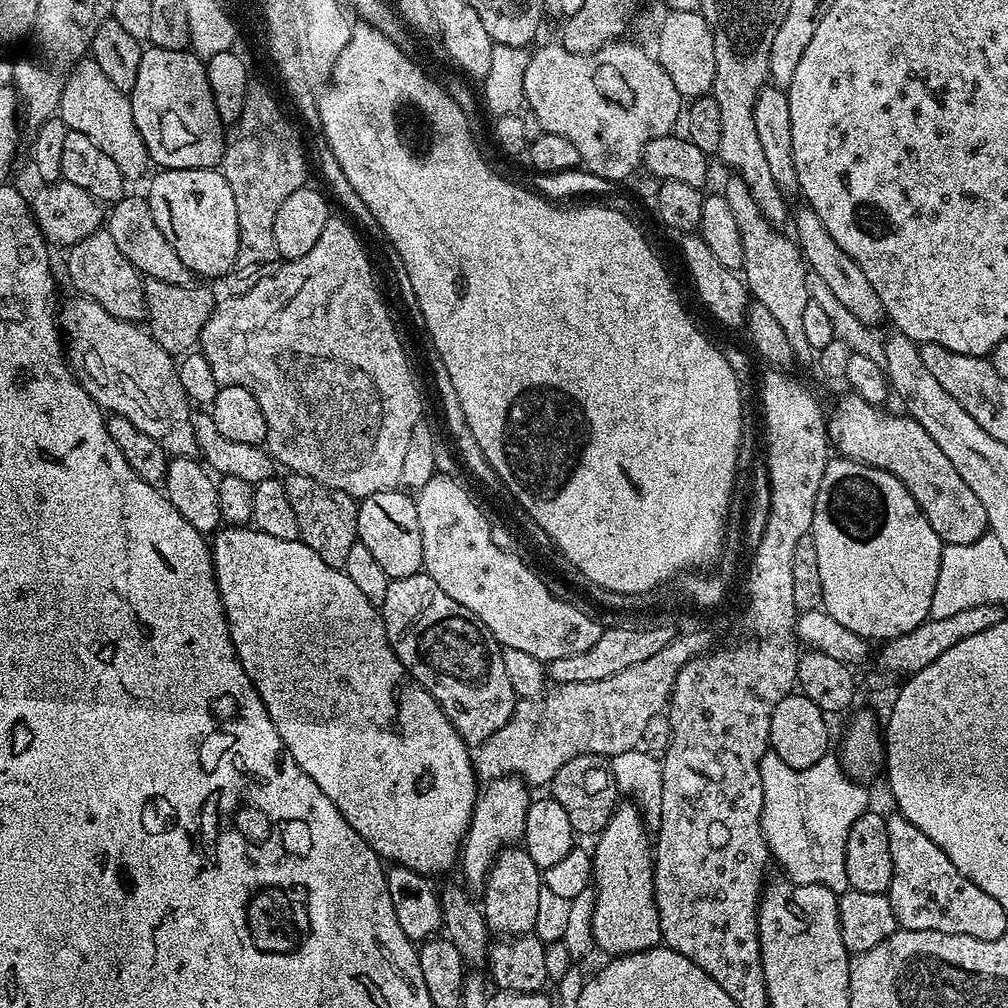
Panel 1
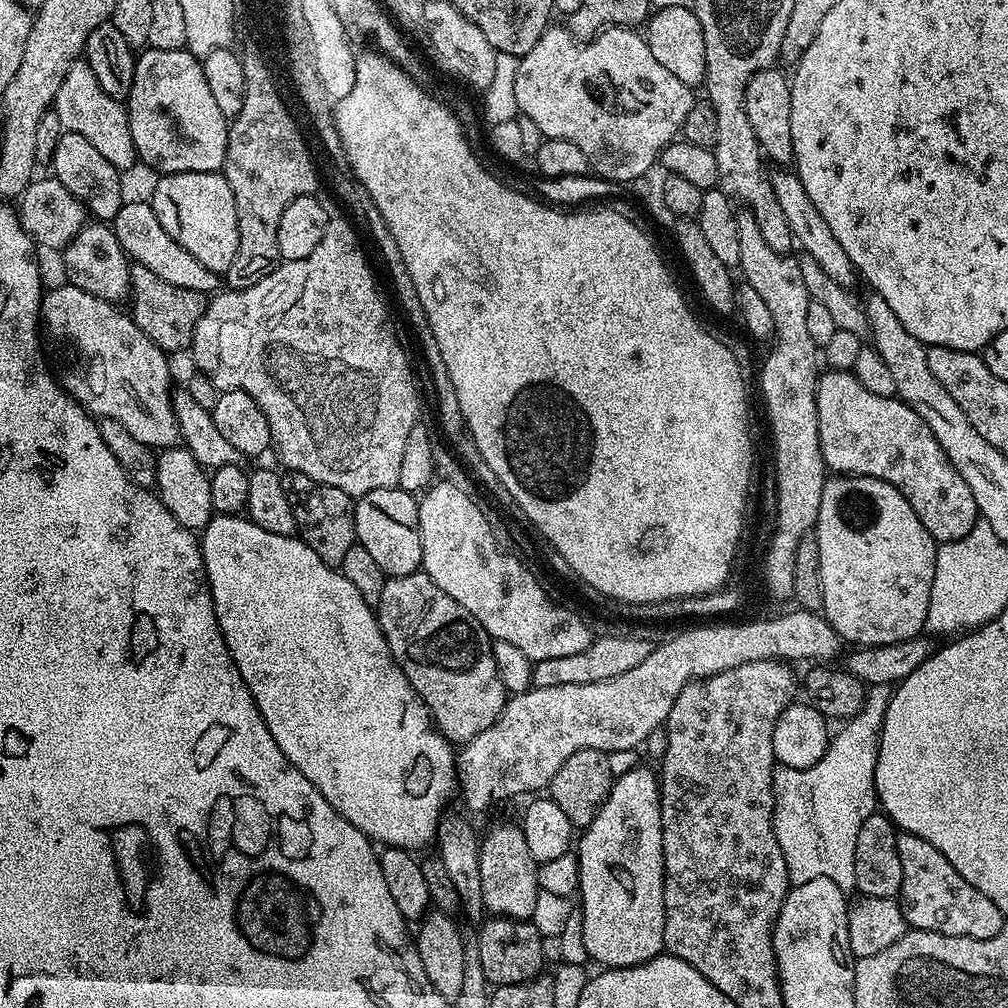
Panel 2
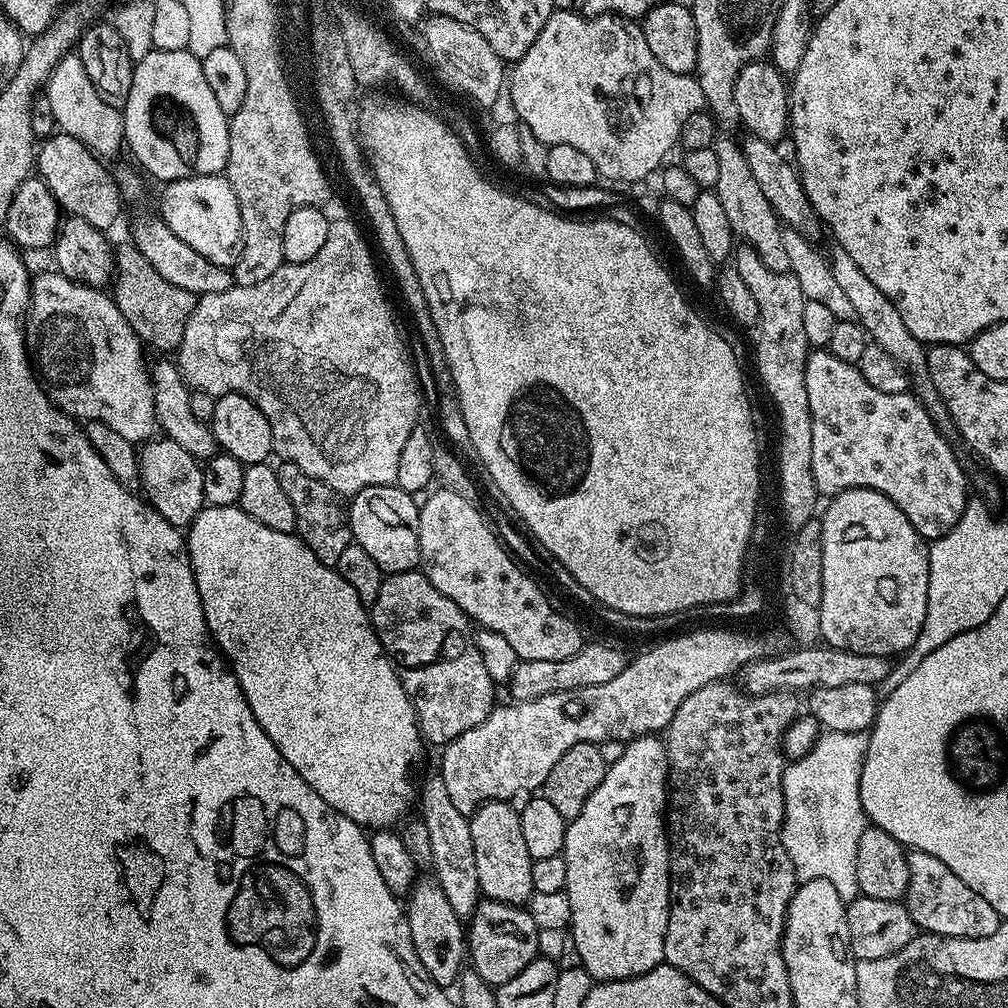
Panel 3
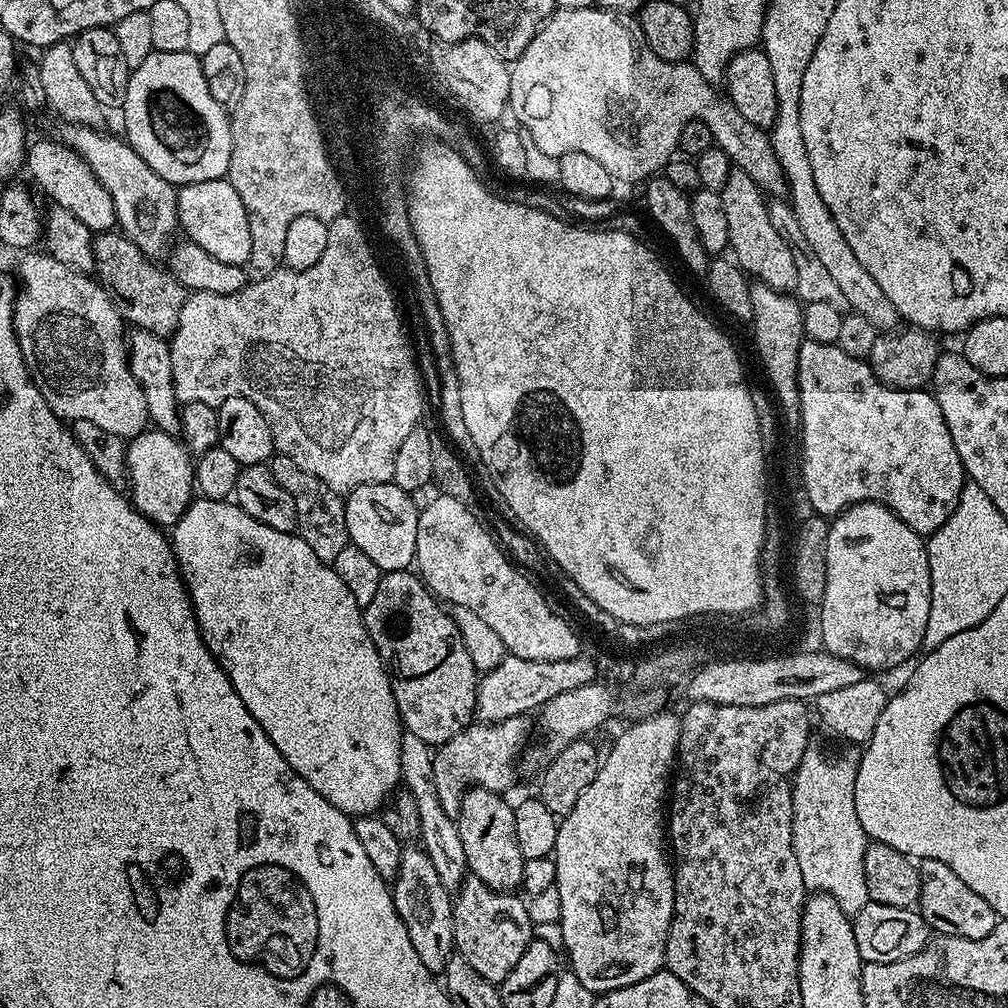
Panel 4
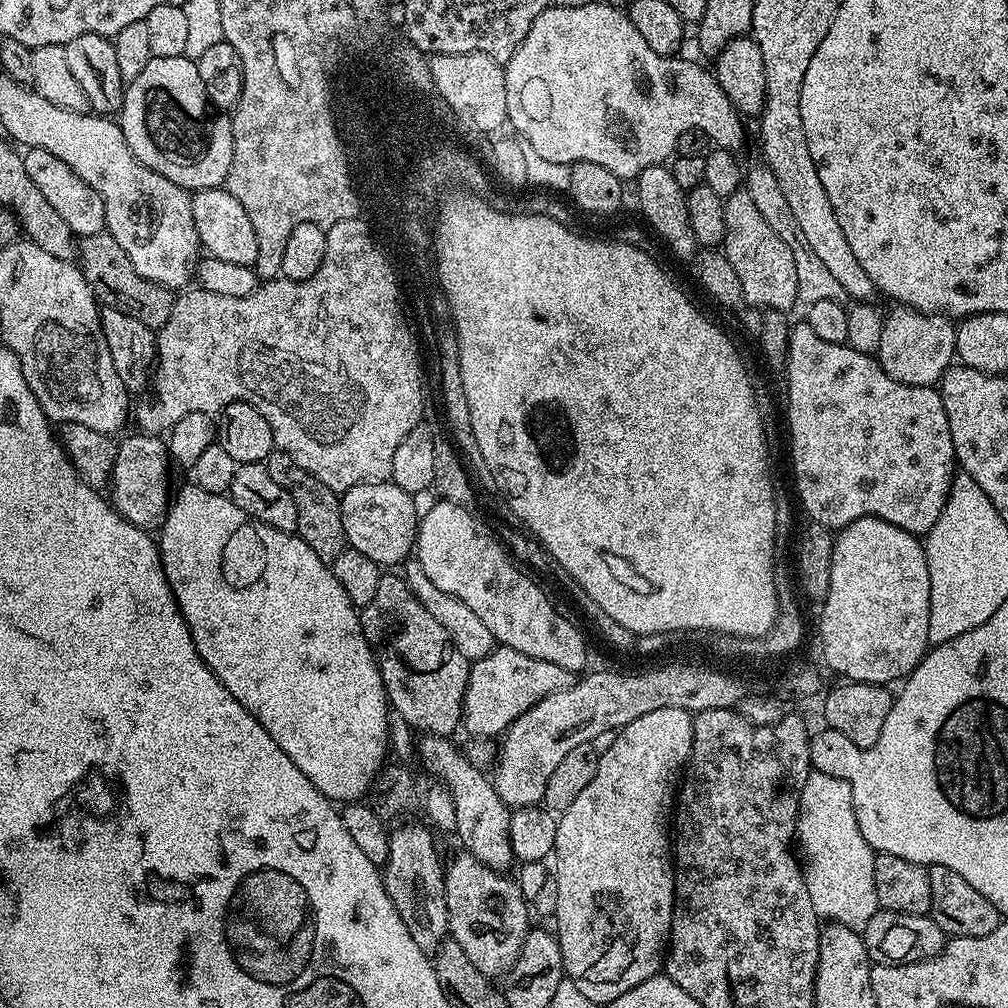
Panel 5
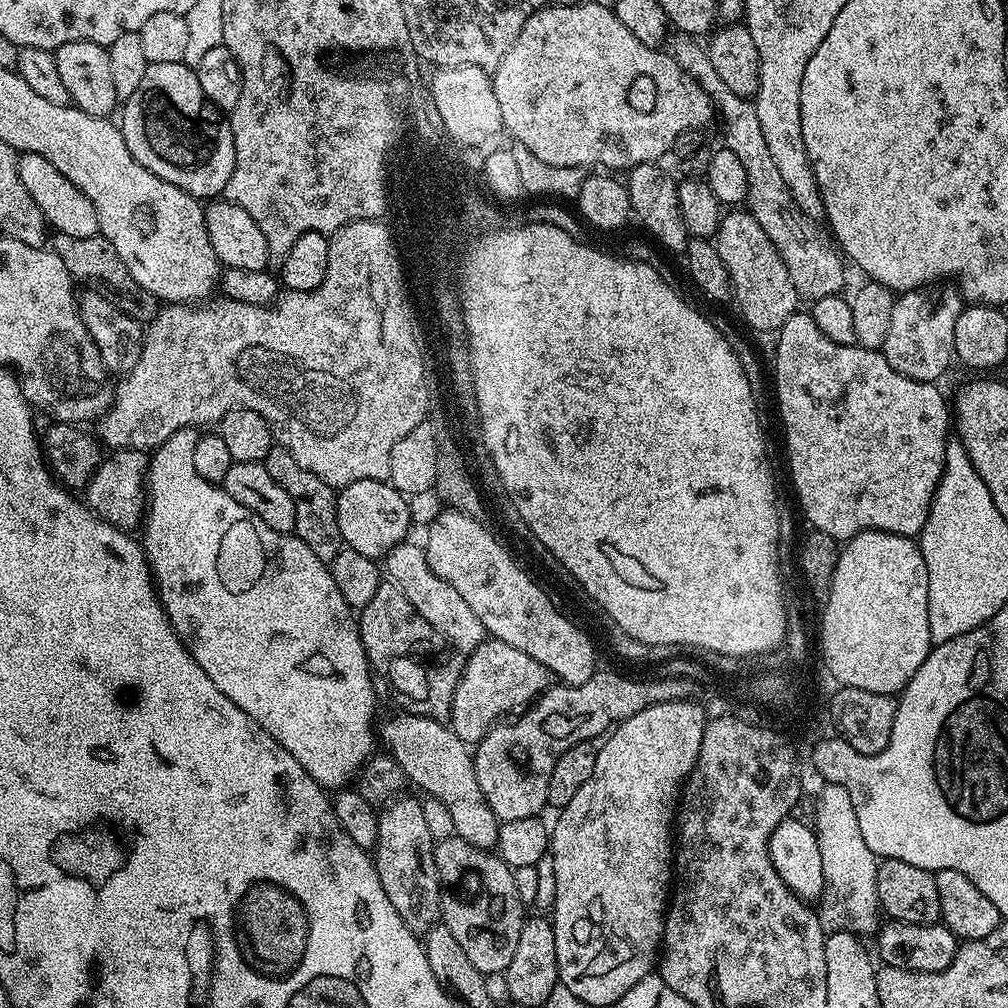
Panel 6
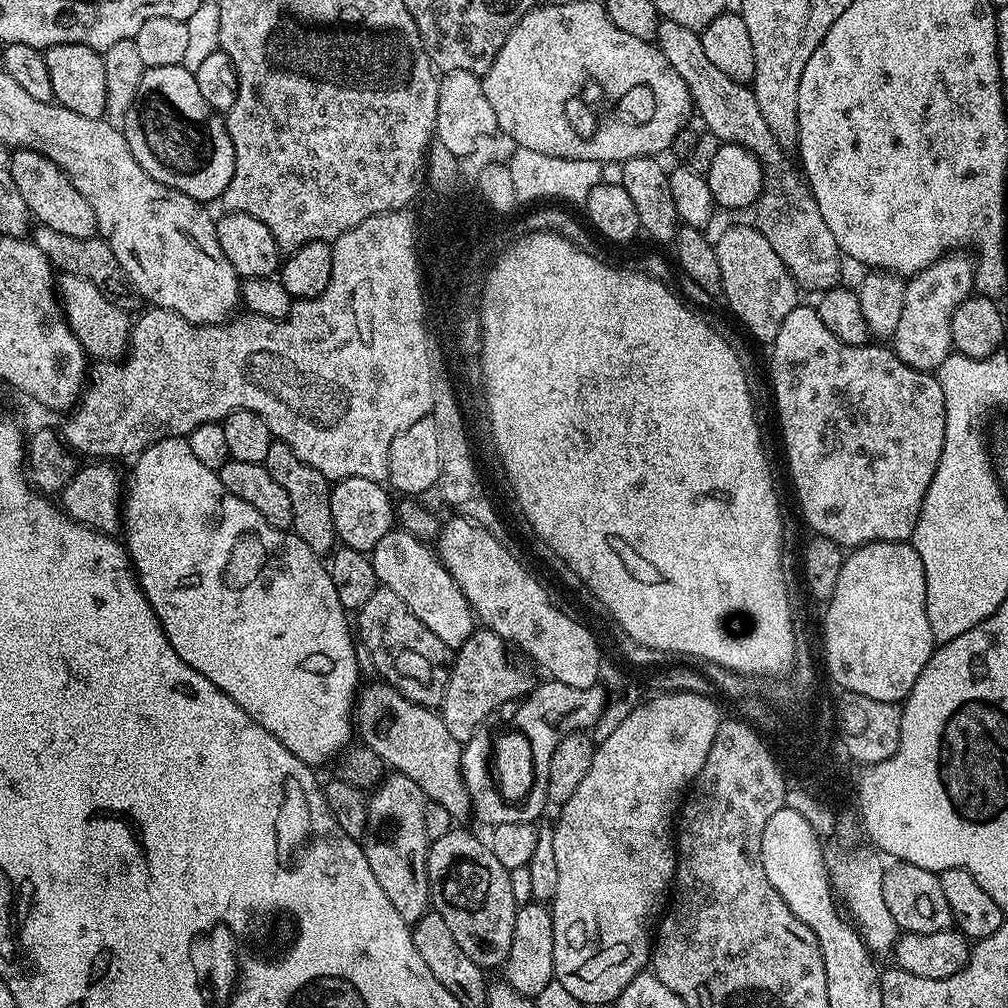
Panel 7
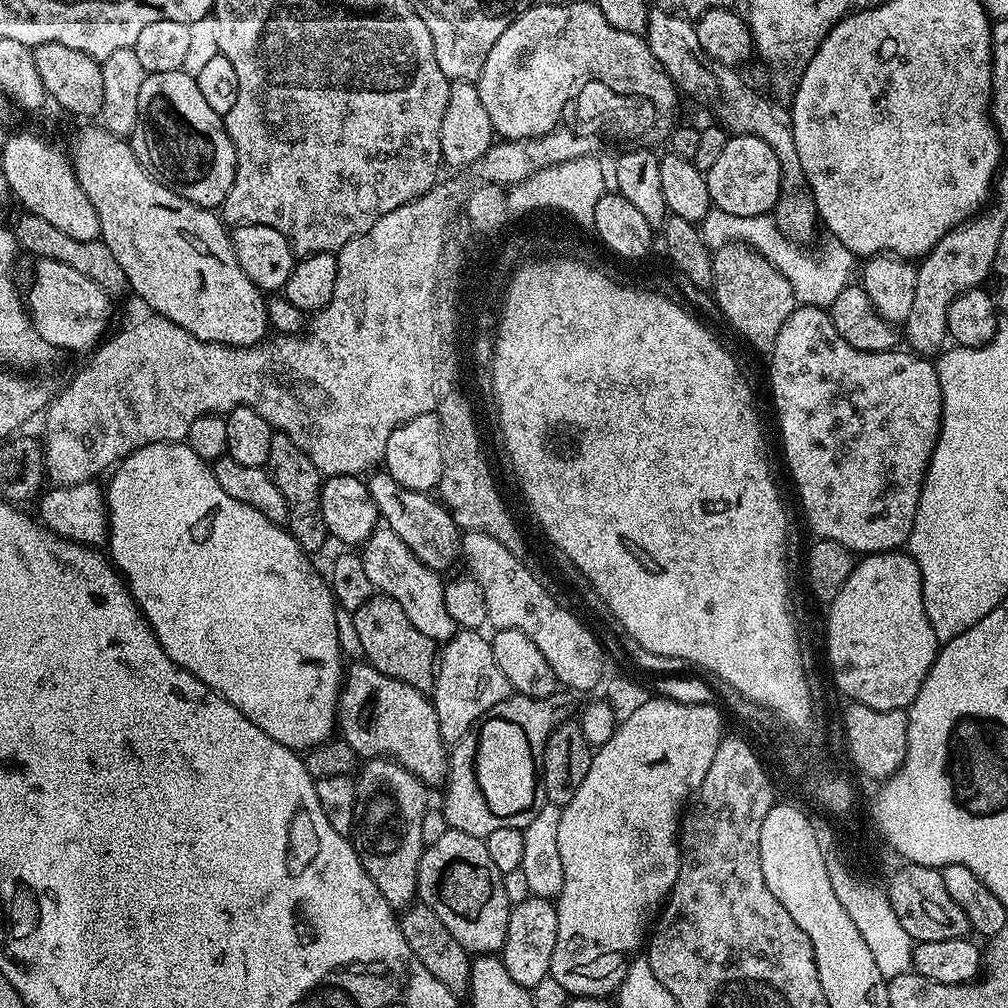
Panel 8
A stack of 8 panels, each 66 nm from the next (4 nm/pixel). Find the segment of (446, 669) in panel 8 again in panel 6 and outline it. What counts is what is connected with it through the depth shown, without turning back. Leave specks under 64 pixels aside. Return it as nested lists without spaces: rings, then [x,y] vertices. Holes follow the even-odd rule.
[[[486,638],[463,661],[452,699],[450,726],[464,744],[475,746],[493,724],[507,717],[507,712],[515,713],[531,705],[553,684],[553,674],[542,662],[522,654],[522,650],[514,650],[514,646],[506,646],[506,642]]]

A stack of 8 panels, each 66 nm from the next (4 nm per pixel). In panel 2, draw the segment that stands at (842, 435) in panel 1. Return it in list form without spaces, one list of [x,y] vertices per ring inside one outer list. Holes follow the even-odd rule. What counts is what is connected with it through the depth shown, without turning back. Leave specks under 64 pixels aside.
[[[828,370],[817,379],[816,382],[816,405],[818,406],[818,438],[822,448],[822,458],[824,459],[824,467],[829,473],[839,474],[842,476],[869,476],[870,478],[882,478],[882,482],[890,482],[890,486],[894,486],[904,497],[910,502],[910,506],[914,506],[914,514],[918,514],[918,518],[922,522],[922,526],[926,526],[926,530],[930,530],[930,534],[940,544],[948,544],[952,540],[958,538],[966,538],[966,534],[970,534],[970,530],[978,523],[978,513],[976,503],[974,502],[974,494],[970,494],[970,486],[966,486],[962,474],[958,474],[958,470],[954,470],[954,466],[950,462],[950,458],[946,458],[946,450],[942,450],[942,446],[938,446],[938,438],[934,438],[934,430],[930,430],[930,426],[926,426],[926,422],[922,418],[918,418],[918,414],[914,414],[914,410],[910,410],[910,406],[906,406],[903,400],[896,396],[879,396],[878,394],[870,394],[868,384],[860,381],[856,377],[855,371],[838,372]]]

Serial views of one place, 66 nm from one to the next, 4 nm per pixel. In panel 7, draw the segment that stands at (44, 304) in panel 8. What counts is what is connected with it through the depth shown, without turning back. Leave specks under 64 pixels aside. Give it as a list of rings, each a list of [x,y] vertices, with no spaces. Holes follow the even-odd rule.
[[[61,275],[58,280],[58,300],[62,305],[63,319],[68,321],[70,330],[89,357],[97,356],[95,359],[100,362],[116,362],[127,353],[133,321],[125,309],[106,298],[106,294],[102,294],[94,282],[77,276]]]

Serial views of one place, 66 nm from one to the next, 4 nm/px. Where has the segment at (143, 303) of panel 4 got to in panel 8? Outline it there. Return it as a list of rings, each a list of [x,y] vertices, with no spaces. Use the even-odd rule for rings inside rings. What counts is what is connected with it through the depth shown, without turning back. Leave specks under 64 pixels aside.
[[[21,211],[19,215],[16,224],[11,225],[11,229],[16,236],[17,245],[23,251],[25,248],[32,258],[62,262],[64,265],[72,267],[73,270],[78,270],[78,274],[86,274],[86,278],[90,278],[94,282],[98,282],[98,286],[102,286],[102,290],[107,296],[119,298],[123,292],[129,291],[128,279],[122,266],[118,266],[114,254],[110,254],[110,250],[105,246],[103,240],[78,242],[78,238],[69,238],[67,234],[62,234],[62,230],[54,230],[52,223],[38,218],[38,214]]]

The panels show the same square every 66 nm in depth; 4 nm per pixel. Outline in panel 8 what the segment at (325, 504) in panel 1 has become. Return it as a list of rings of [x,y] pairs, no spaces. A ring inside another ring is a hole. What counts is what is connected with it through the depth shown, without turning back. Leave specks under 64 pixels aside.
[[[273,431],[270,438],[270,458],[266,467],[274,486],[278,486],[278,490],[282,490],[282,498],[286,498],[288,533],[296,539],[298,546],[305,552],[315,554],[324,543],[329,543],[330,540],[320,505],[322,483],[320,472],[314,466],[314,462],[310,462],[310,458],[306,458],[306,454],[302,454],[302,450],[294,446],[294,442],[290,442],[286,434],[277,431]]]

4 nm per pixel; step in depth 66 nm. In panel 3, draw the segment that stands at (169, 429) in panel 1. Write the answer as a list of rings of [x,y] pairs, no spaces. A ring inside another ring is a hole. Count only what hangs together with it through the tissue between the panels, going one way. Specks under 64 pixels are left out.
[[[59,270],[51,271],[52,272],[44,272],[37,280],[35,277],[35,279],[31,281],[32,299],[26,317],[26,340],[30,345],[30,356],[34,361],[35,371],[42,381],[48,397],[52,399],[66,415],[75,418],[77,421],[87,422],[90,420],[100,420],[106,426],[110,426],[110,430],[118,430],[118,434],[122,434],[122,438],[126,438],[133,442],[147,442],[153,439],[158,432],[156,406],[154,404],[156,390],[153,377],[150,375],[150,368],[144,365],[144,352],[146,353],[145,345],[136,337],[136,331],[132,329],[130,322],[126,322],[126,318],[122,318],[122,314],[118,310],[115,299],[113,299],[109,293],[107,296],[107,291],[92,288],[88,284],[78,284],[76,281],[63,276]]]

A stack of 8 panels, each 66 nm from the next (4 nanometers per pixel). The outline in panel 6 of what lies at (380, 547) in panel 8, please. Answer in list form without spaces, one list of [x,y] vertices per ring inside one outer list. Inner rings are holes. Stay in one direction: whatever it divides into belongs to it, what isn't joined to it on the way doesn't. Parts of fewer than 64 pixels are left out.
[[[405,542],[391,548],[388,555],[383,557],[382,568],[387,579],[398,586],[402,594],[406,594],[406,602],[410,602],[410,606],[414,606],[414,610],[418,610],[418,614],[422,614],[422,618],[426,618],[426,622],[430,622],[430,626],[442,634],[442,638],[454,651],[467,654],[486,639],[482,621],[458,595],[458,590],[450,586],[450,582],[438,578],[438,574],[430,570],[430,562],[426,562],[426,554],[419,543]]]

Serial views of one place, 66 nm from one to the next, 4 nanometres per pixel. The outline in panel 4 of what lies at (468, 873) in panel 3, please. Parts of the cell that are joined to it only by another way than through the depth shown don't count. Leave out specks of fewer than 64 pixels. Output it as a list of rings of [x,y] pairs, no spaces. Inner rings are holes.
[[[407,729],[400,736],[399,742],[399,764],[401,779],[405,787],[414,794],[418,807],[418,818],[422,822],[420,831],[421,845],[434,865],[442,886],[446,886],[449,892],[457,891],[467,877],[468,863],[462,845],[461,834],[457,830],[456,820],[446,814],[438,799],[437,786],[434,781],[433,749],[431,745],[422,741],[422,738],[415,737]]]

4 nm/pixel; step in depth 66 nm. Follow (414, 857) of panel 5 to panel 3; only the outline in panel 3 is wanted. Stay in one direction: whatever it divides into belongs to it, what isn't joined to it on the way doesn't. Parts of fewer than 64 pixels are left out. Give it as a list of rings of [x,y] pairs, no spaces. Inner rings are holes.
[[[432,878],[417,879],[406,897],[406,915],[414,950],[426,974],[438,985],[455,985],[466,964],[466,928],[443,894],[442,886]]]

